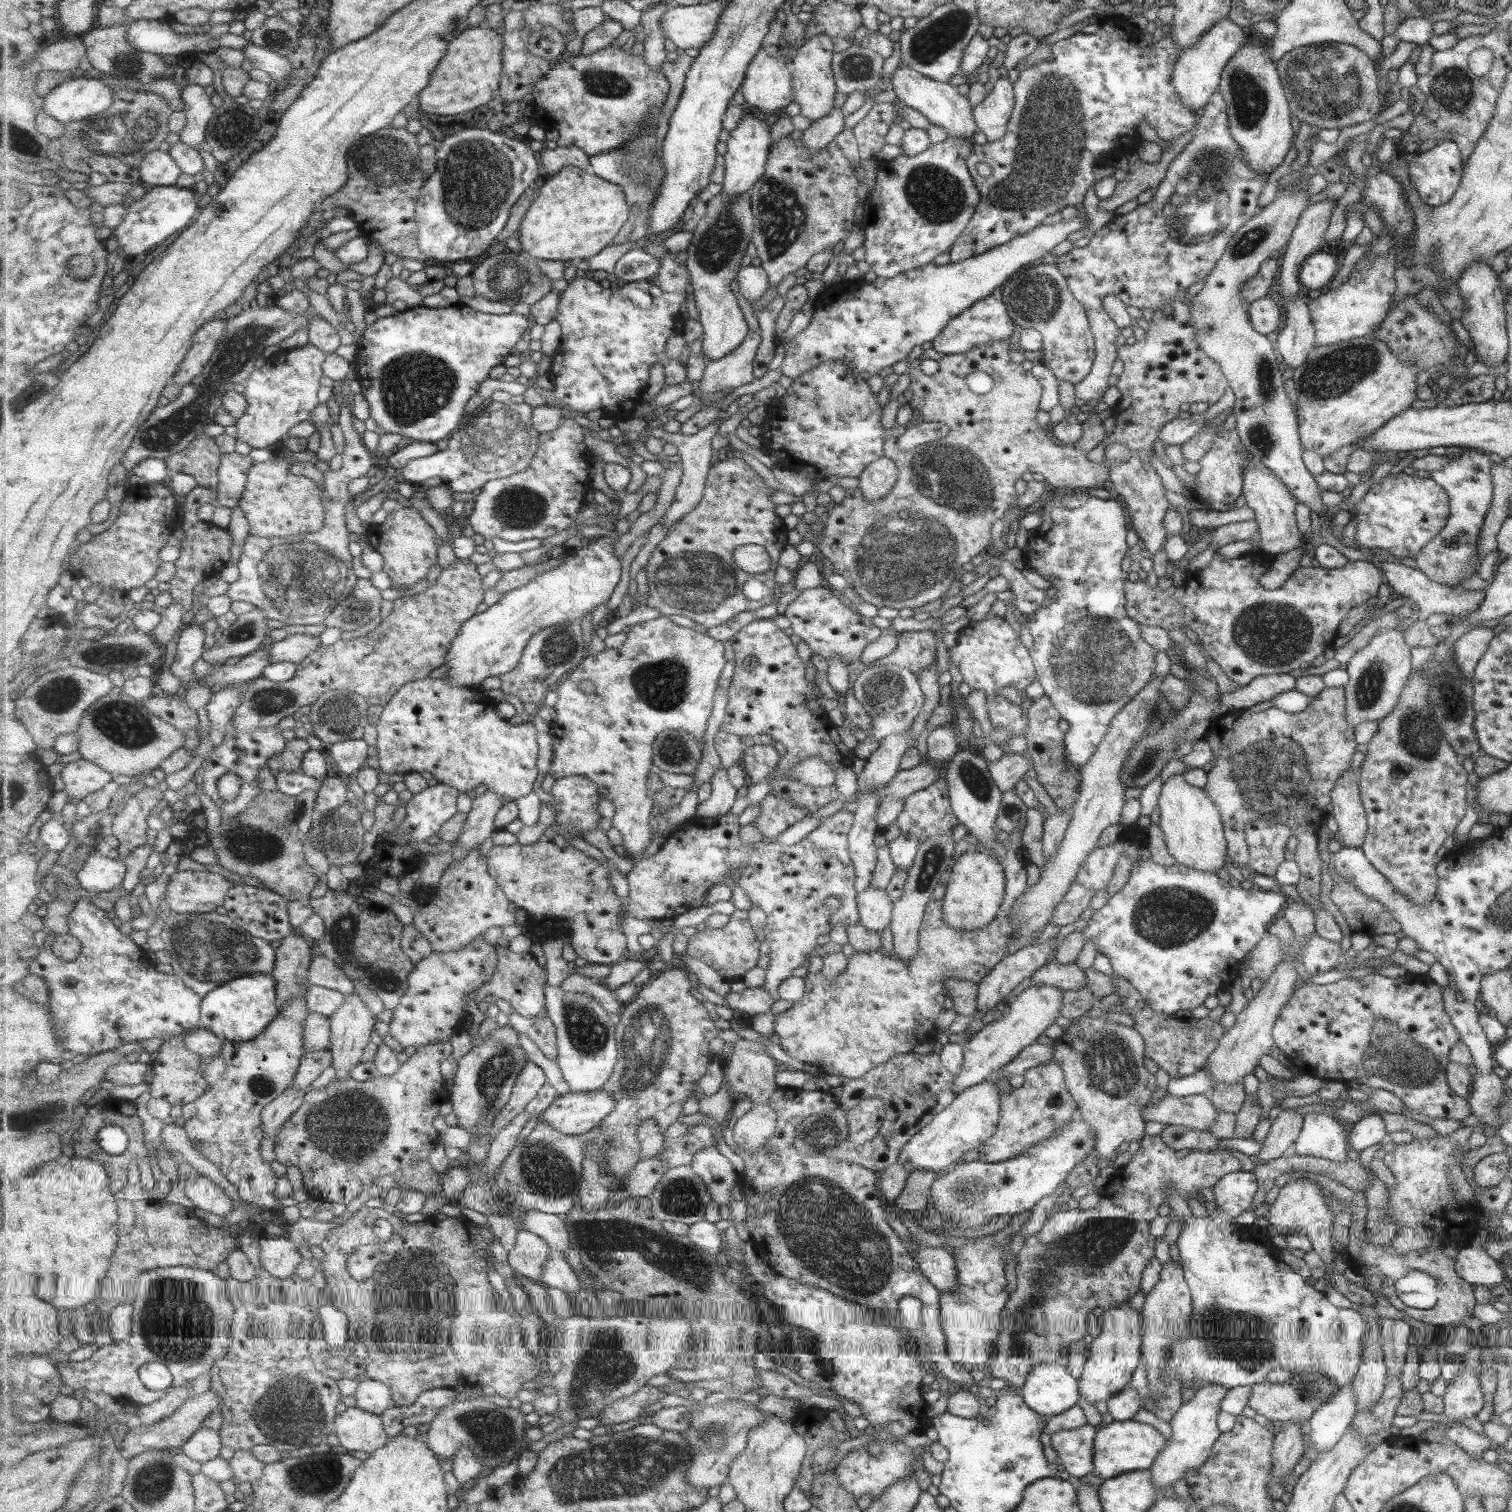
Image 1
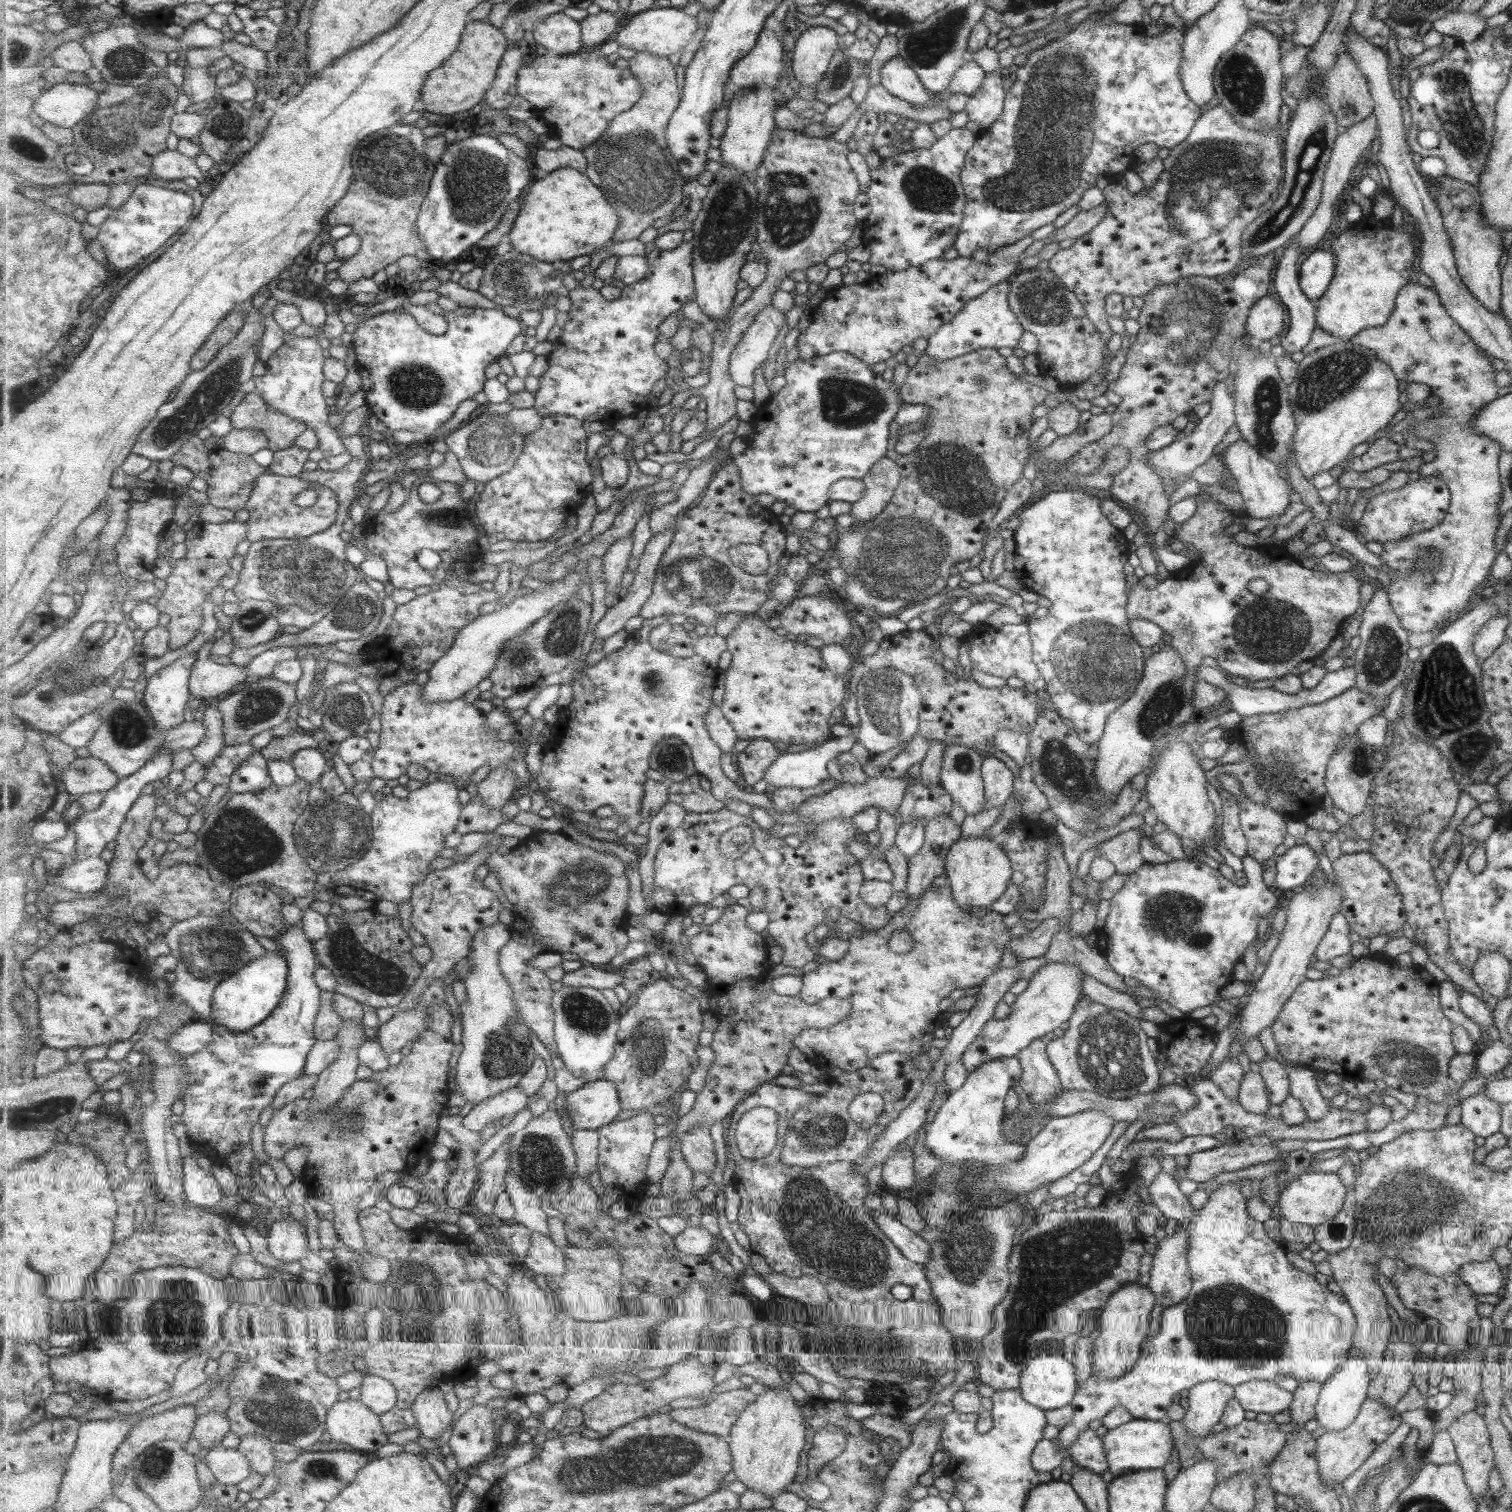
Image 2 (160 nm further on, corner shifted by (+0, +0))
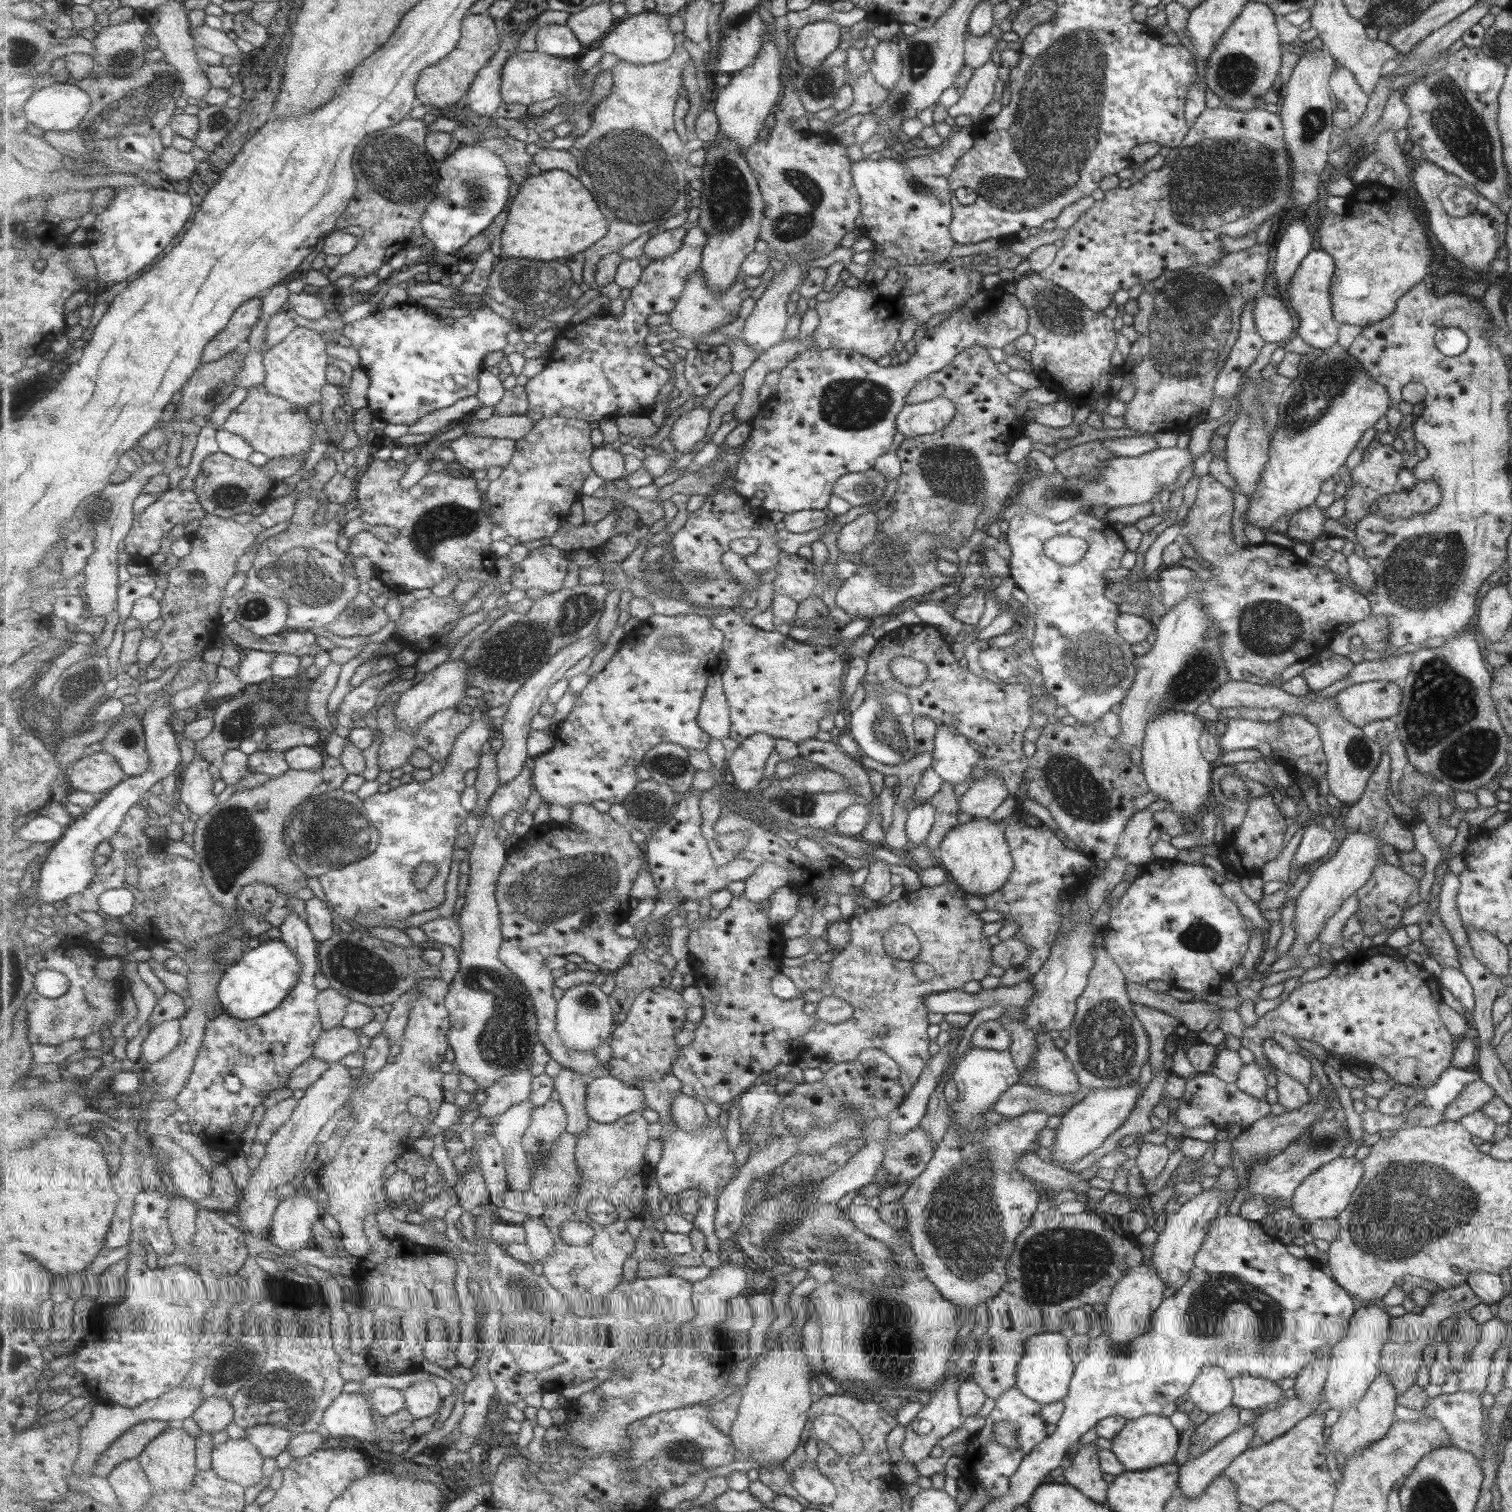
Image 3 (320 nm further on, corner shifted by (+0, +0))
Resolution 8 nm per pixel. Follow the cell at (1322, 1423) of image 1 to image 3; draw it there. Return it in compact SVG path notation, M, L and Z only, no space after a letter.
M1377 1306L1360 1307L1359 1310L1353 1312L1342 1339L1330 1348L1329 1369L1327 1369L1327 1377L1322 1388L1325 1397L1323 1408L1341 1410L1353 1404L1375 1379L1378 1374L1379 1353L1383 1344L1388 1341L1391 1319L1391 1315Z

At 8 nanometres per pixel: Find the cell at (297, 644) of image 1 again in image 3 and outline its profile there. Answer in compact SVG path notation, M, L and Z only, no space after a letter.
M251 650L244 654L244 659L236 671L240 679L246 684L246 689L253 686L262 686L274 680L272 669L273 661L277 652L265 652L262 650Z

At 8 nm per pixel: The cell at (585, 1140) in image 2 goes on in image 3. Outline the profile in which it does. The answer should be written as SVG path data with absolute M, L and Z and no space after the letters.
M567 1067L553 1080L559 1100L568 1112L568 1131L579 1136L588 1130L591 1120L587 1110L589 1081L581 1073Z

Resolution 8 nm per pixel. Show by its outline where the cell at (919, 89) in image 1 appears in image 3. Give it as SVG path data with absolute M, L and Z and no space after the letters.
M896 39L878 41L873 48L871 61L868 62L868 71L871 72L874 82L887 90L899 80L900 50Z

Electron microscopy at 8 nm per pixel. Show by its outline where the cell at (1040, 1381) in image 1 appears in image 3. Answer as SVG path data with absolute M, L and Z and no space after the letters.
M1044 1332L1028 1336L1024 1340L1024 1353L1016 1368L1014 1386L1020 1389L1029 1400L1037 1401L1040 1405L1060 1401L1068 1394L1068 1384L1073 1376L1073 1362L1067 1352L1065 1336L1059 1332Z

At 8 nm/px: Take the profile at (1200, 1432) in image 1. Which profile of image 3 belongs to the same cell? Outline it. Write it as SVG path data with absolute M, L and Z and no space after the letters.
M1219 1366L1201 1367L1185 1398L1203 1414L1221 1412L1232 1404L1232 1383Z

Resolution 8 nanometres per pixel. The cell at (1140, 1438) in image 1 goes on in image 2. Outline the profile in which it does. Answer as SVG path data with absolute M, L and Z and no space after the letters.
M1133 1418L1117 1428L1107 1430L1101 1439L1108 1460L1105 1473L1118 1477L1137 1471L1162 1469L1171 1454L1171 1435L1163 1422Z

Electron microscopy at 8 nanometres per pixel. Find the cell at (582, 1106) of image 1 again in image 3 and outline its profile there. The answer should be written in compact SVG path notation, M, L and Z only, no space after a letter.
M605 1074L589 1080L588 1115L601 1124L611 1124L620 1118L647 1107L645 1093L637 1086Z

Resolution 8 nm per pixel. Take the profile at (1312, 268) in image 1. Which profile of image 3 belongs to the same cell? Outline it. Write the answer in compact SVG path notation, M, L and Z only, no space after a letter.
M1311 249L1295 268L1289 288L1287 302L1299 317L1297 336L1318 353L1336 346L1337 321L1332 317L1332 300L1329 300L1329 286L1332 284L1333 260L1324 250Z

